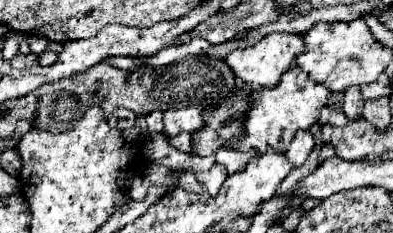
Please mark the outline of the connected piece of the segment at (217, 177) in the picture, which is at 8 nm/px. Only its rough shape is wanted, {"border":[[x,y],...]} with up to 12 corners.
{"border":[[211,167],[211,185],[209,193],[215,195],[219,191],[225,177],[225,167]]}

